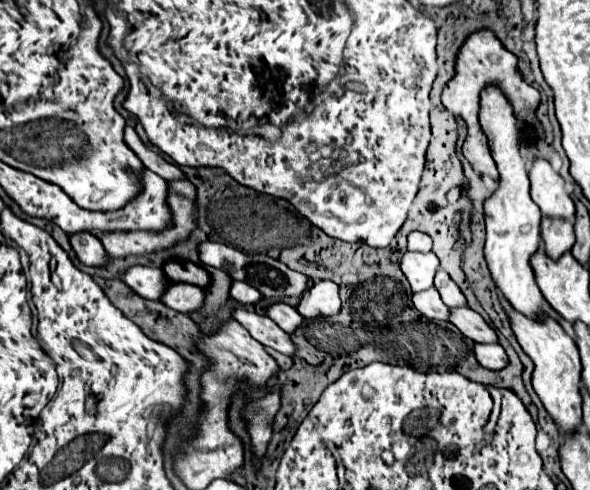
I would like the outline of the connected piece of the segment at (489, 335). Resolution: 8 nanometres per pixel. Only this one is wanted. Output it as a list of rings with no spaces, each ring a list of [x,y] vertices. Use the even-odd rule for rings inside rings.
[[[469,307],[449,309],[447,321],[453,323],[463,337],[467,337],[475,343],[497,343],[495,329],[491,325],[487,325],[483,321],[483,317],[475,311],[471,311]]]

